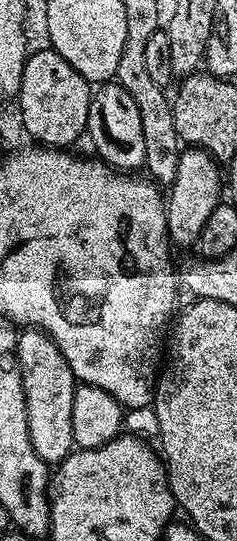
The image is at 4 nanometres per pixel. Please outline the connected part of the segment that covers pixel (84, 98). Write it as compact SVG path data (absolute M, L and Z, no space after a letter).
M44 48L28 53L27 62L21 72L21 88L17 95L17 105L27 129L28 139L52 148L71 148L74 142L84 137L89 116L89 104L93 93L92 83L87 82L56 50Z

